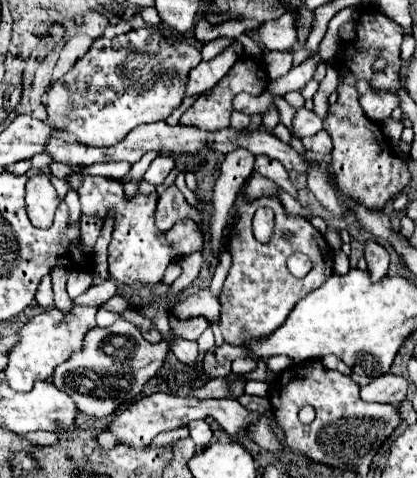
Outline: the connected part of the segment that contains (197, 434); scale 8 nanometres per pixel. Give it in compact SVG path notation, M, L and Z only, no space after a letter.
M198 419L198 421L190 421L188 423L188 429L190 429L190 437L194 439L196 447L206 447L212 439L212 429L206 421Z

